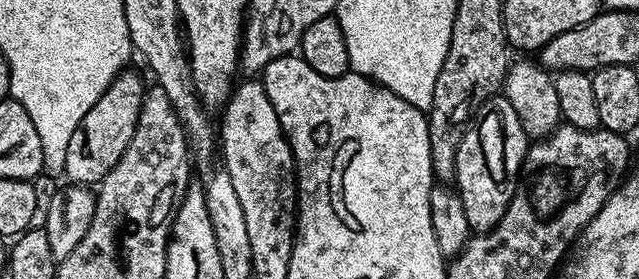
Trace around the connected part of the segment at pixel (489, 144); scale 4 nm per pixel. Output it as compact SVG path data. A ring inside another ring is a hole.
M495 95L481 105L466 126L464 139L460 139L460 151L456 151L456 171L454 181L460 199L464 203L464 215L468 215L468 223L475 234L492 229L508 211L508 203L514 190L518 188L522 158L526 155L528 138L520 127L520 119L516 119L516 111L512 111L512 103L508 103L505 95Z

